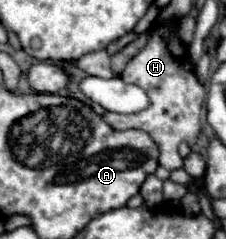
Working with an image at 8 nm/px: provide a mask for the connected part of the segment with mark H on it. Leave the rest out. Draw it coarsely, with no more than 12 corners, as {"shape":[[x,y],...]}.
{"shape":[[154,25],[120,75],[150,107],[104,113],[114,129],[146,131],[160,165],[182,169],[206,91],[174,33]]}

